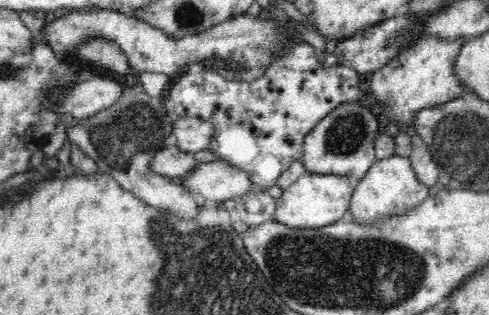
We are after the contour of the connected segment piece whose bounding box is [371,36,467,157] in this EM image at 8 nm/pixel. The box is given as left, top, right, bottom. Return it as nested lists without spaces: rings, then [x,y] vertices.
[[[423,36],[417,40],[415,45],[409,49],[404,49],[396,58],[393,58],[390,63],[384,68],[378,70],[371,76],[371,88],[375,98],[376,105],[382,110],[380,116],[388,119],[388,122],[395,124],[404,124],[405,128],[398,128],[398,134],[394,136],[394,155],[409,157],[413,149],[412,135],[408,134],[410,128],[414,128],[415,116],[423,108],[432,108],[442,104],[448,104],[452,100],[465,95],[466,88],[462,88],[461,83],[456,79],[454,73],[454,64],[456,56],[460,52],[460,46],[466,40],[456,39],[455,41],[444,41],[436,36]]]

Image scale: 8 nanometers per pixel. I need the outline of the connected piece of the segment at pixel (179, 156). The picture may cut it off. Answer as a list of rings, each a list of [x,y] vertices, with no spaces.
[[[174,143],[166,144],[166,148],[162,146],[148,163],[152,171],[174,180],[186,176],[196,166],[193,155],[178,149]]]

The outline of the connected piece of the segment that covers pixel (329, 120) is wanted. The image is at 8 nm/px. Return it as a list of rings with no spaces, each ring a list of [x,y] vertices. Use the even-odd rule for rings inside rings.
[[[358,104],[340,105],[325,116],[303,144],[303,156],[307,174],[346,176],[352,182],[361,179],[376,160],[374,140],[379,136],[377,115]]]

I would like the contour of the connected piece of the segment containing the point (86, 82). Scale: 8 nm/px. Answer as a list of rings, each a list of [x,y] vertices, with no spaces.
[[[86,76],[86,78],[76,83],[76,86],[72,86],[64,92],[64,102],[57,106],[57,112],[62,114],[71,114],[73,118],[83,119],[84,117],[93,117],[98,111],[107,109],[113,104],[118,104],[122,94],[124,94],[124,84],[118,82],[118,80],[112,80],[112,78],[103,78],[100,76]]]

